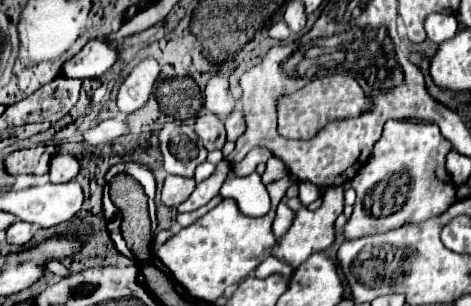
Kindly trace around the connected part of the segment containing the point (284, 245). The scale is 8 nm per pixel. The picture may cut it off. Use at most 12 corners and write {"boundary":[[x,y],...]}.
{"boundary":[[329,186],[323,206],[297,212],[274,256],[297,268],[335,242],[335,220],[343,212],[343,188]]}

